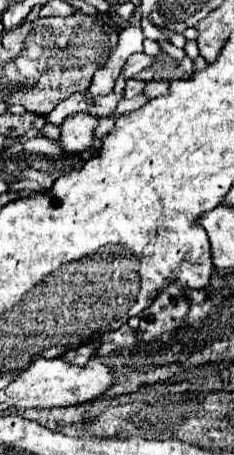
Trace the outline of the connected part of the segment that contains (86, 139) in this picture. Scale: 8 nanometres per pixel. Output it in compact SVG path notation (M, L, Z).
M77 113L69 115L61 125L61 137L59 147L67 153L79 153L89 147L93 147L93 131L97 127L97 117L89 113Z

